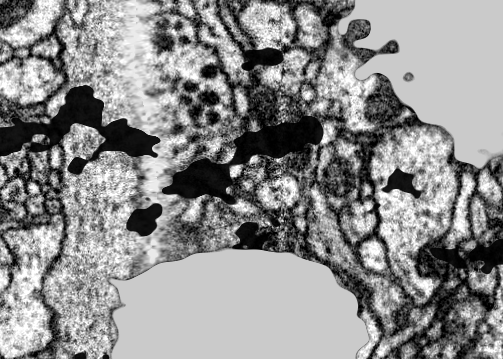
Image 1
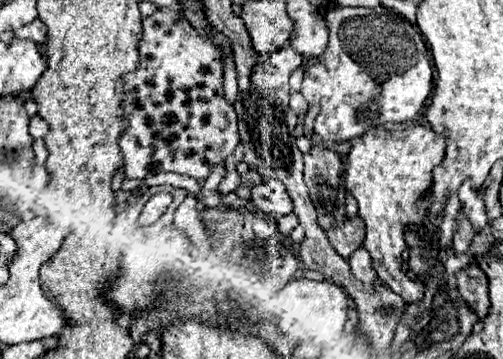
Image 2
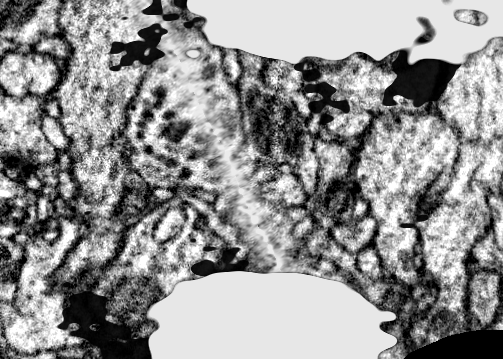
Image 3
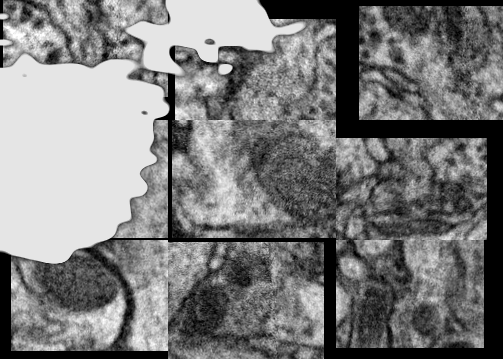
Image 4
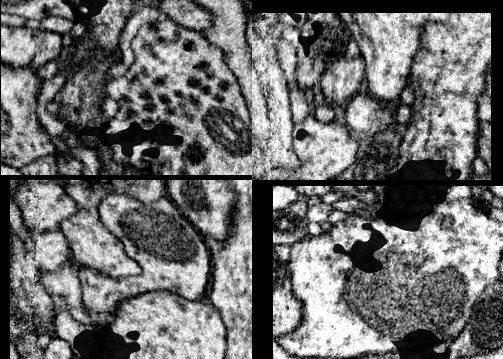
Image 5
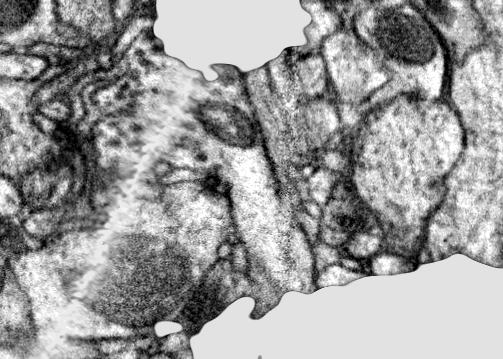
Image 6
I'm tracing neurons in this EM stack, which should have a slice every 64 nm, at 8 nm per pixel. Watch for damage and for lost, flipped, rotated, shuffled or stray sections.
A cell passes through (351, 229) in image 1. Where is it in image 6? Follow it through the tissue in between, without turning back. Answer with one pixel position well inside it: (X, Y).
(364, 246)

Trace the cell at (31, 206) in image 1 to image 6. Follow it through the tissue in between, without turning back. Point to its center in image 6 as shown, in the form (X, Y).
(42, 223)

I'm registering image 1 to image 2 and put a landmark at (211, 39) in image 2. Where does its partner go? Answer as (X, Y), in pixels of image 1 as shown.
(217, 38)

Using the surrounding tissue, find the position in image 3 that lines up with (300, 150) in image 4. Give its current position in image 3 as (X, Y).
(126, 278)

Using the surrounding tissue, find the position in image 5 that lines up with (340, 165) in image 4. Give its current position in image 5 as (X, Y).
(11, 143)

